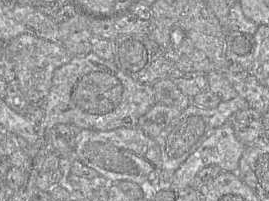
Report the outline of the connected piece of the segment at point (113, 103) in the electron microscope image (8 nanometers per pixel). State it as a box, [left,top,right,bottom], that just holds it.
[38,51,156,142]

